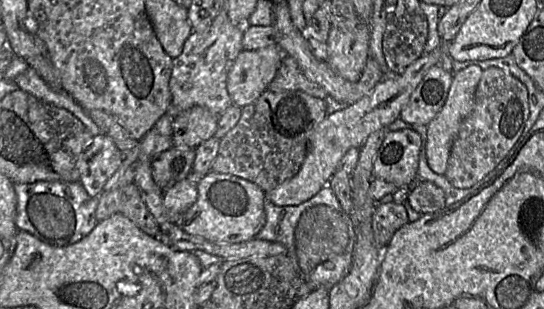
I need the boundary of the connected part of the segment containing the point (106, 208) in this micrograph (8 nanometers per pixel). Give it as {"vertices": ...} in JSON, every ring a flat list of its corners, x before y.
{"vertices":[[135,183,102,192,98,196,97,221,104,220,116,213,129,219,144,233,160,238,160,224,148,209]]}

